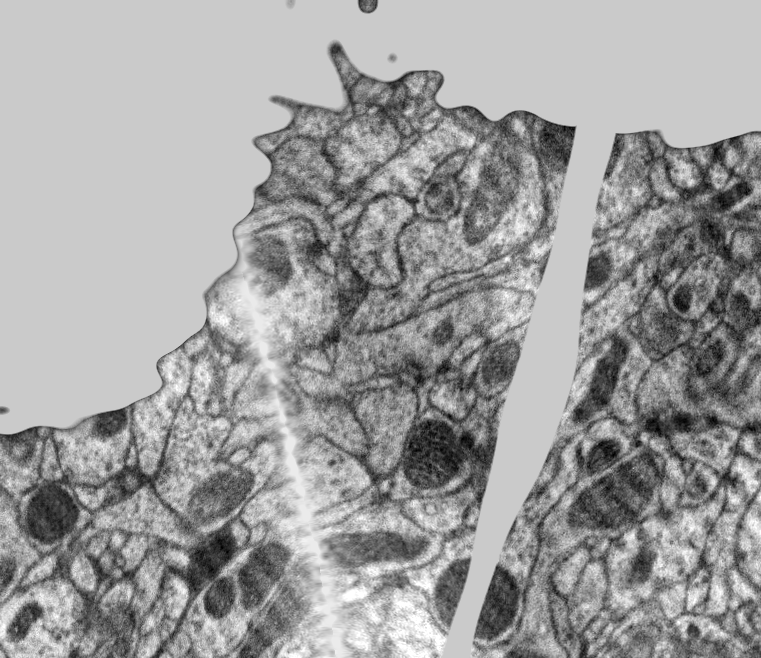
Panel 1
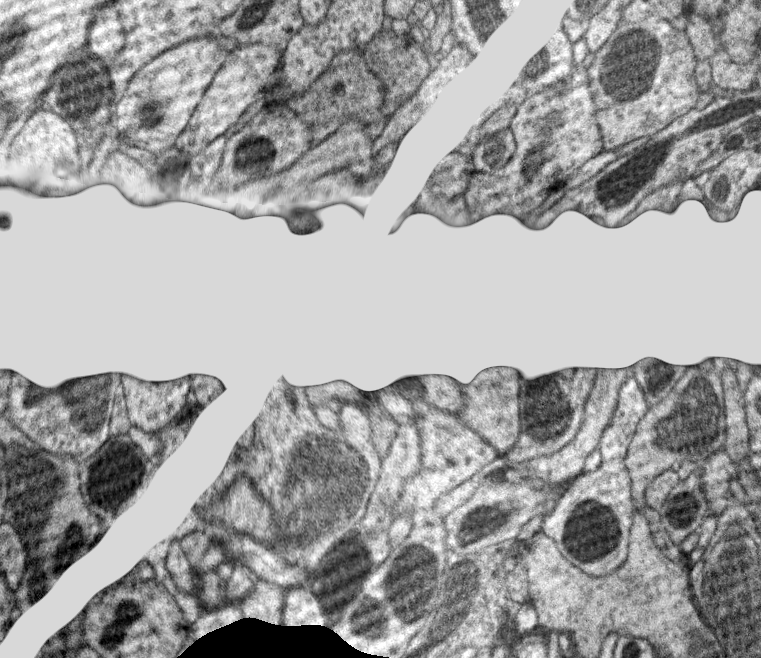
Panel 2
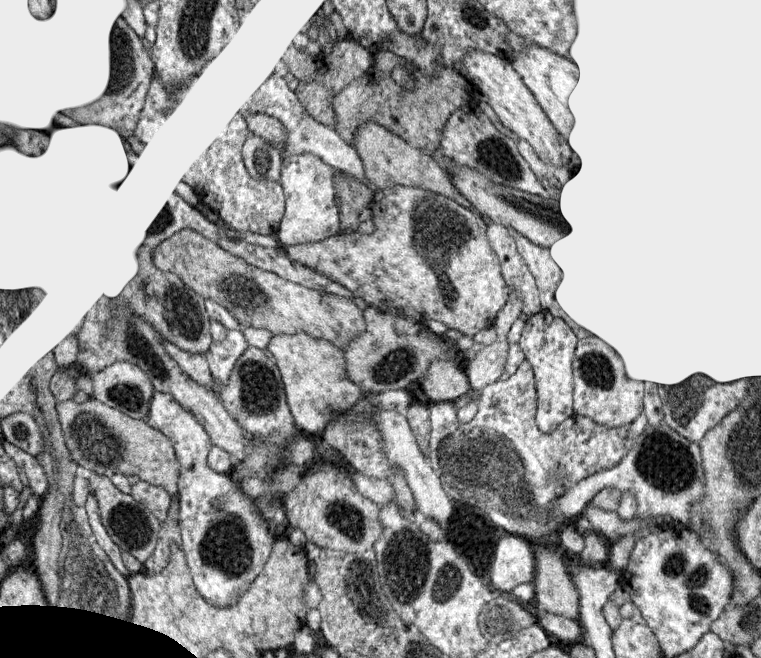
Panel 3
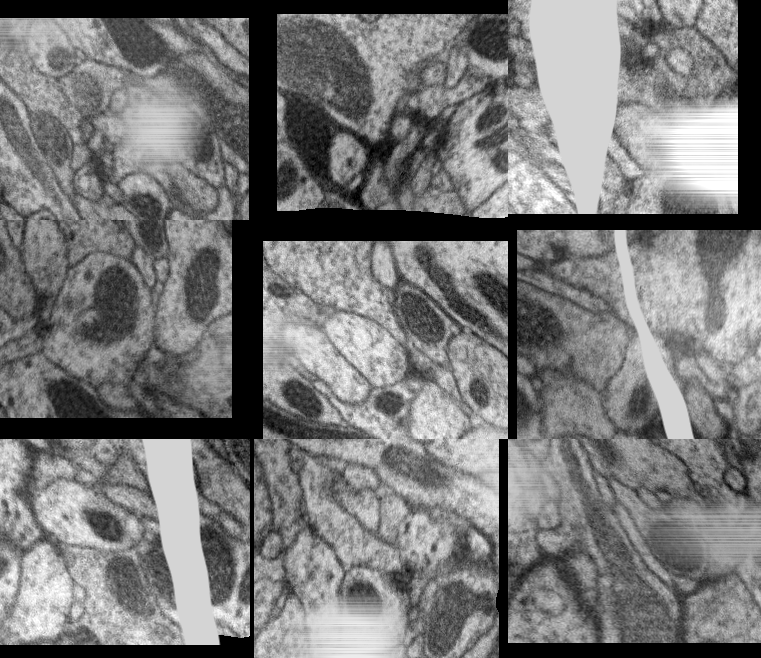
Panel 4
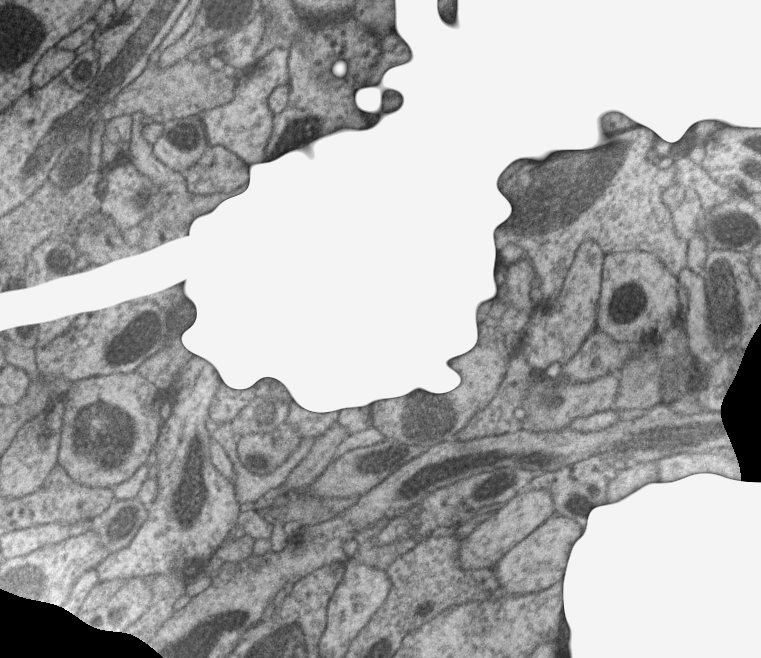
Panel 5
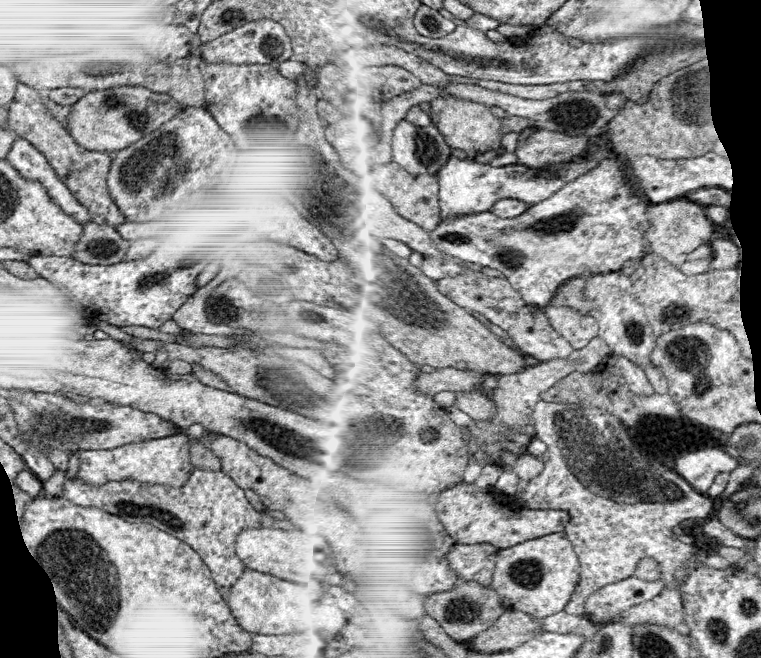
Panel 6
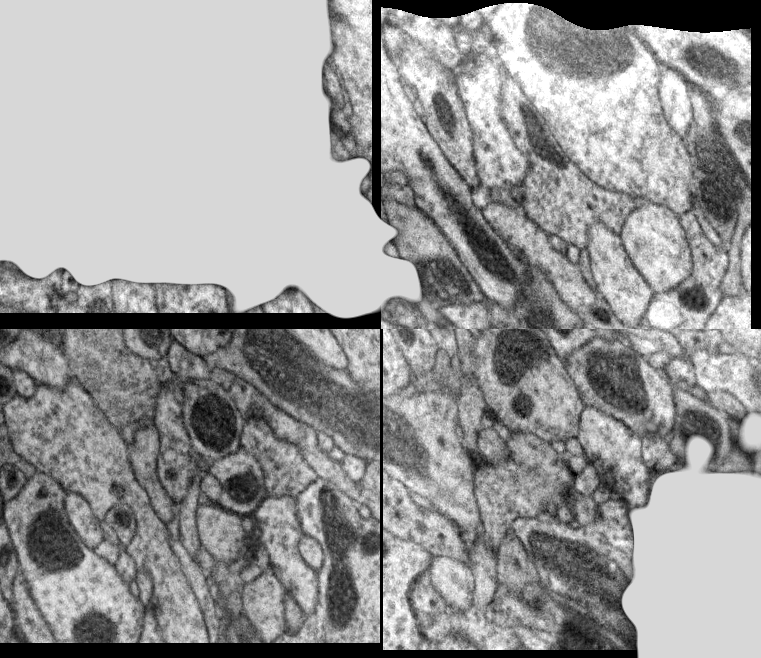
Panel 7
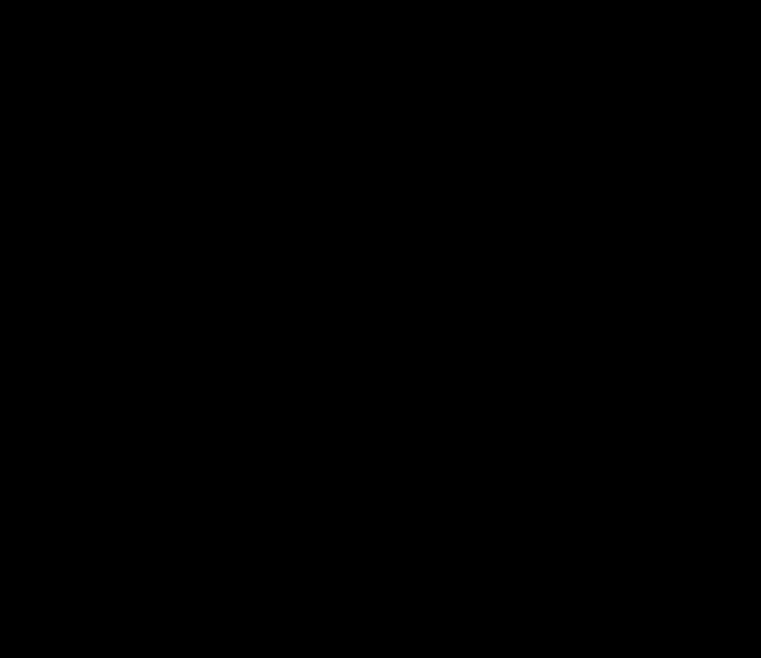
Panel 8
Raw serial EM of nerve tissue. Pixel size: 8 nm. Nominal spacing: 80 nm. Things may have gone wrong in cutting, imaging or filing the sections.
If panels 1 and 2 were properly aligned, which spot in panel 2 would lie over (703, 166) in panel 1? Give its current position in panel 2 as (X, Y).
(747, 69)

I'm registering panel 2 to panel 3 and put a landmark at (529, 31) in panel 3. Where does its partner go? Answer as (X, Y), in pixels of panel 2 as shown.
(191, 36)

